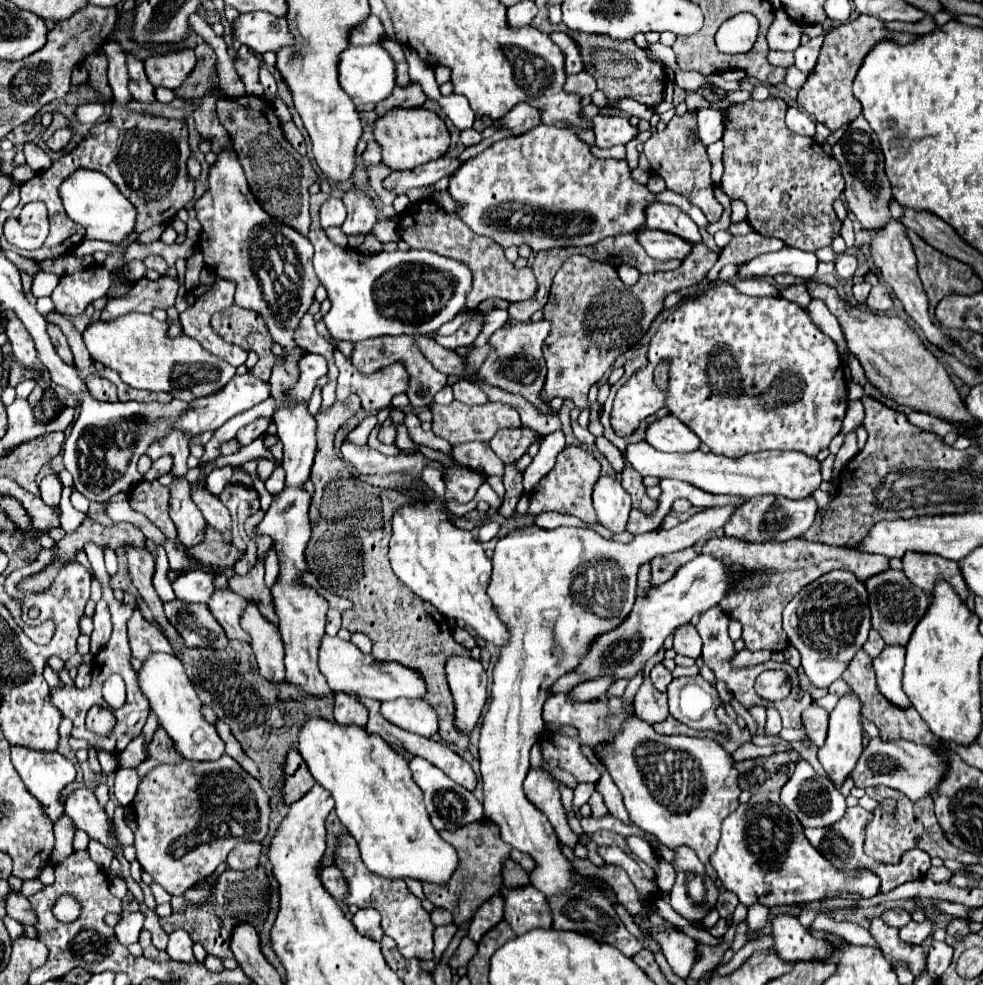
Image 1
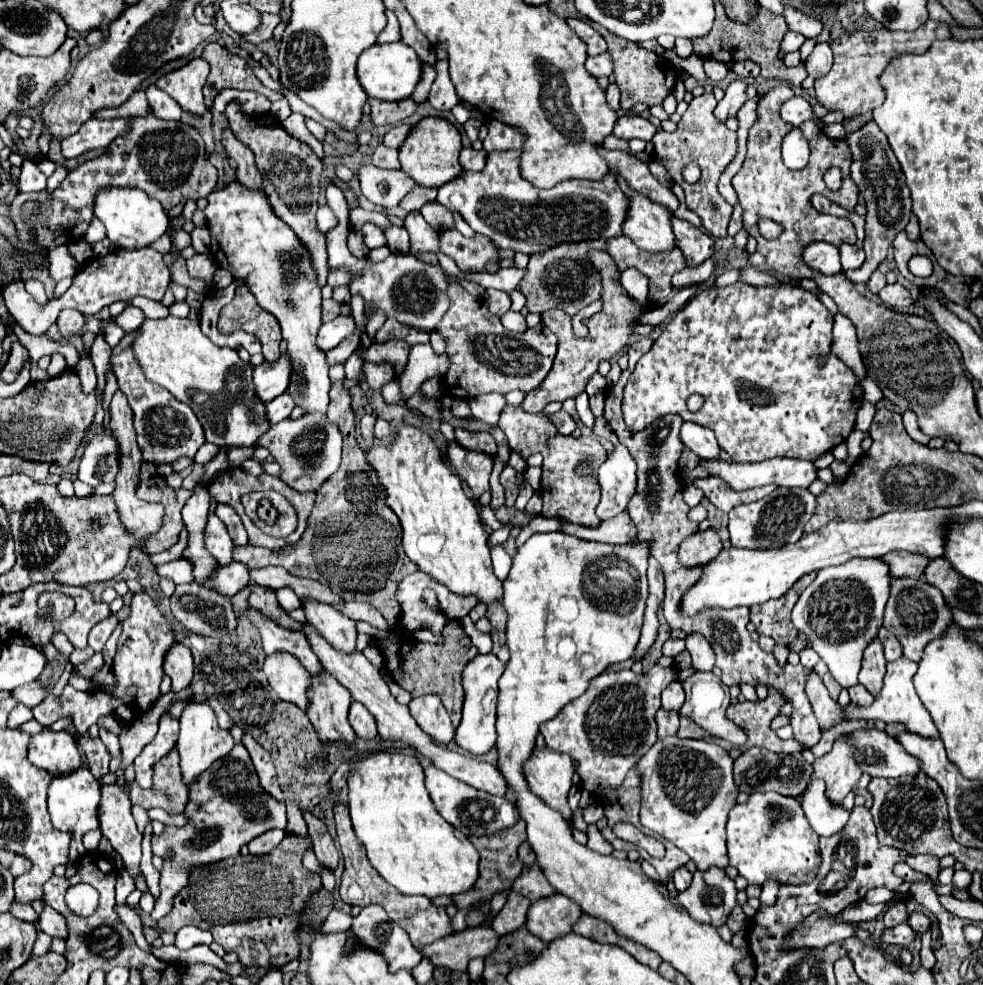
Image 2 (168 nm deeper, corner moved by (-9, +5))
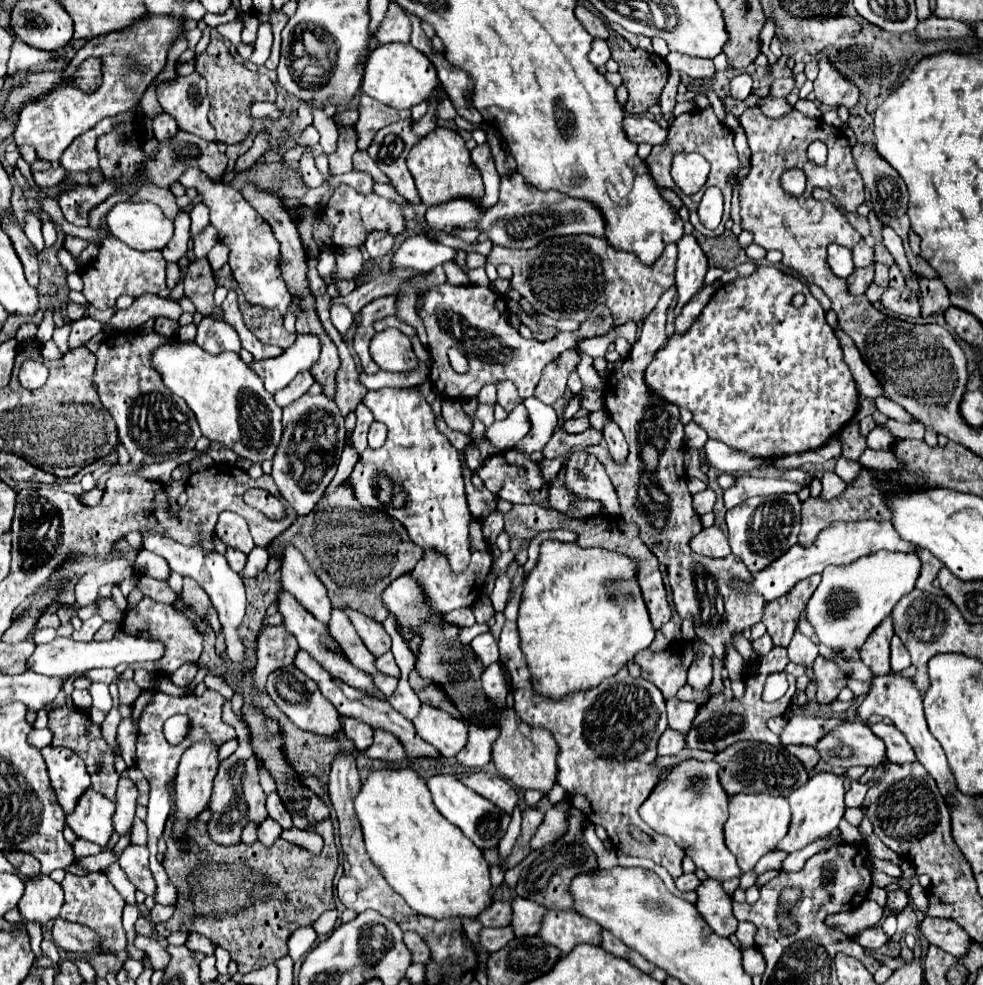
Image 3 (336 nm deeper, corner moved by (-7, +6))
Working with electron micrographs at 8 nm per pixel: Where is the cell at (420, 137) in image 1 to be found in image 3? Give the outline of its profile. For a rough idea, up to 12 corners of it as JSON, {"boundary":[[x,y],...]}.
{"boundary":[[439,126],[409,152],[427,206],[483,196],[465,140]]}

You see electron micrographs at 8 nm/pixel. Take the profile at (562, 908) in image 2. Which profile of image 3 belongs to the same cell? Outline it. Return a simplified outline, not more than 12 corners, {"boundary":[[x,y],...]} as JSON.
{"boundary":[[549,910],[537,936],[567,954],[597,944],[601,926],[575,910]]}

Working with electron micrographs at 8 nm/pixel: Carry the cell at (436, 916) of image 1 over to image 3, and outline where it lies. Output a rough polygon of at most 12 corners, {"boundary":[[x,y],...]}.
{"boundary":[[493,902],[477,920],[483,926],[509,926],[511,904]]}

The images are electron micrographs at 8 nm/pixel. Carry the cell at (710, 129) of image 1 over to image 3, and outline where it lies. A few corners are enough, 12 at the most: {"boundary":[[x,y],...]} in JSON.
{"boundary":[[751,76],[731,78],[731,96],[745,100],[751,94]]}

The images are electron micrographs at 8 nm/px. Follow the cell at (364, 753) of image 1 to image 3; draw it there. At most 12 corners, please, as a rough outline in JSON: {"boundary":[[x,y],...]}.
{"boundary":[[411,768],[353,800],[371,862],[423,916],[491,904],[481,850]]}

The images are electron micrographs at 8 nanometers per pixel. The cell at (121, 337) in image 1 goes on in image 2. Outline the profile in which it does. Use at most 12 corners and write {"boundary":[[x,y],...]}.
{"boundary":[[147,319],[145,377],[193,409],[209,443],[255,447],[253,367],[197,321]]}

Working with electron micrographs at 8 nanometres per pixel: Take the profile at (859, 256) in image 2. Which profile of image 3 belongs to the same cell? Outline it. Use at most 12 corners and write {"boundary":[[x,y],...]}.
{"boundary":[[863,240],[853,246],[853,264],[873,264],[873,248]]}

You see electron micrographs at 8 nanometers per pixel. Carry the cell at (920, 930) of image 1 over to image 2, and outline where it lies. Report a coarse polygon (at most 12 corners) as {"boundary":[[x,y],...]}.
{"boundary":[[907,923],[885,927],[879,939],[885,945],[907,947],[915,931]]}

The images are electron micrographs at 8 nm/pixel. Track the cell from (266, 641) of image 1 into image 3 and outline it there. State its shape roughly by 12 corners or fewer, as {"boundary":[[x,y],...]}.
{"boundary":[[295,666],[271,672],[271,700],[299,728],[335,736],[341,716]]}

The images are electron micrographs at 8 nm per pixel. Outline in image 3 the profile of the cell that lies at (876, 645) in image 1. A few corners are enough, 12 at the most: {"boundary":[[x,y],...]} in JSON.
{"boundary":[[897,636],[891,640],[891,670],[911,666],[909,652]]}

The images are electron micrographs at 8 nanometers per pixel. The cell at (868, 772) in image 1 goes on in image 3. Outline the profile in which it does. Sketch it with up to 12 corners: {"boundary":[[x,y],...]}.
{"boundary":[[847,722],[819,740],[833,768],[877,768],[885,742],[865,722]]}

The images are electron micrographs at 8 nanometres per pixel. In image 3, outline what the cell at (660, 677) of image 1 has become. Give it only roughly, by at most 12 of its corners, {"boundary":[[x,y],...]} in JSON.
{"boundary":[[667,700],[669,726],[689,732],[697,704]]}

